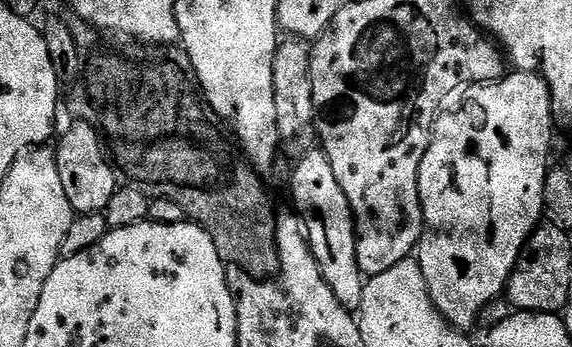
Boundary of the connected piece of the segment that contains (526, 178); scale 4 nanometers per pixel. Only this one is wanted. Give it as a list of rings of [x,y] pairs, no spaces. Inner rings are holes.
[[[517,70],[503,75],[502,79],[489,84],[475,84],[465,89],[466,97],[459,108],[451,112],[443,111],[434,122],[434,130],[430,134],[430,145],[420,162],[418,175],[418,189],[422,203],[422,239],[418,241],[416,259],[420,270],[424,274],[424,282],[428,282],[428,294],[436,306],[436,310],[448,321],[453,328],[470,330],[473,324],[477,325],[483,308],[492,300],[497,300],[506,291],[506,283],[514,273],[514,265],[518,262],[518,254],[526,245],[531,232],[538,227],[544,216],[542,195],[544,182],[548,171],[546,159],[550,156],[550,128],[552,129],[552,113],[550,110],[550,91],[542,81],[541,76],[533,72],[520,72]]]

